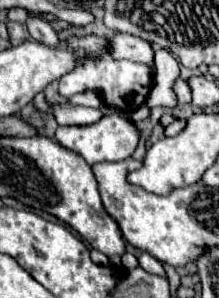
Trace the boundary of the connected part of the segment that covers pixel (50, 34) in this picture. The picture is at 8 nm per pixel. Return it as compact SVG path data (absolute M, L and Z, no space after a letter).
M31 17L31 19L27 21L27 29L29 29L29 33L31 33L31 37L33 37L35 41L45 43L45 45L49 45L49 47L59 47L59 35L57 35L57 31L55 31L49 23L45 23L43 19Z

